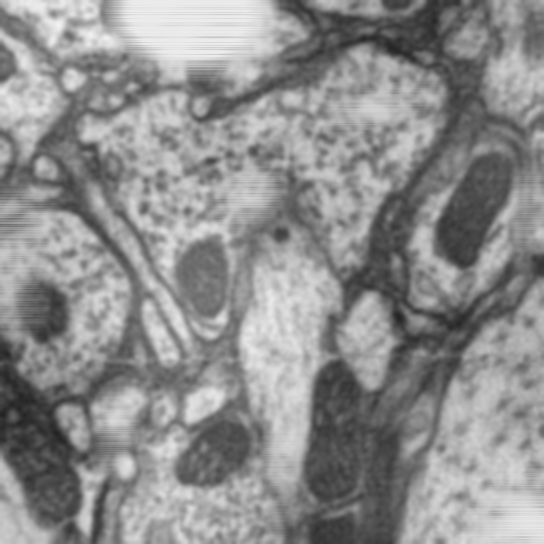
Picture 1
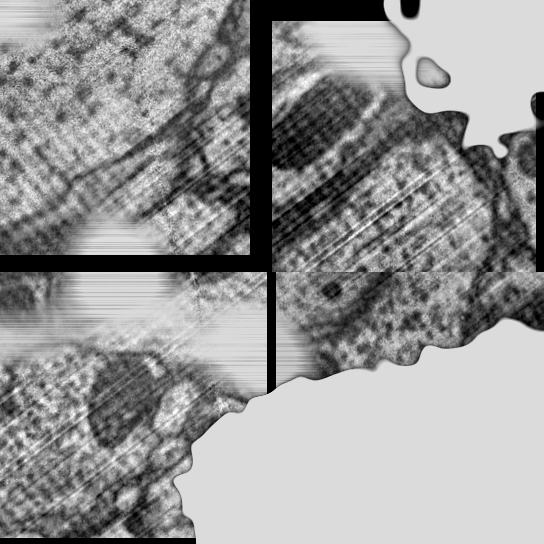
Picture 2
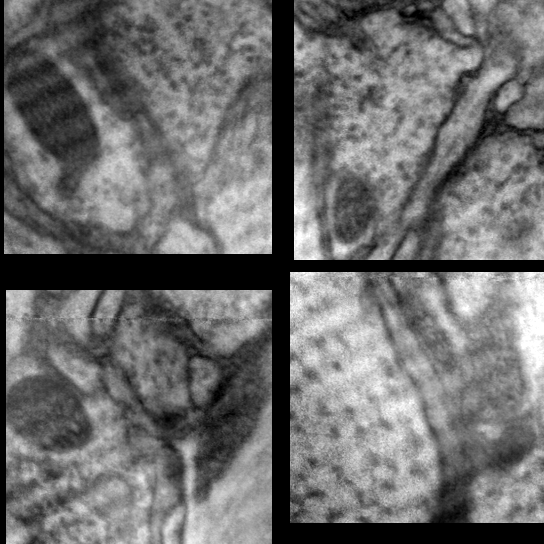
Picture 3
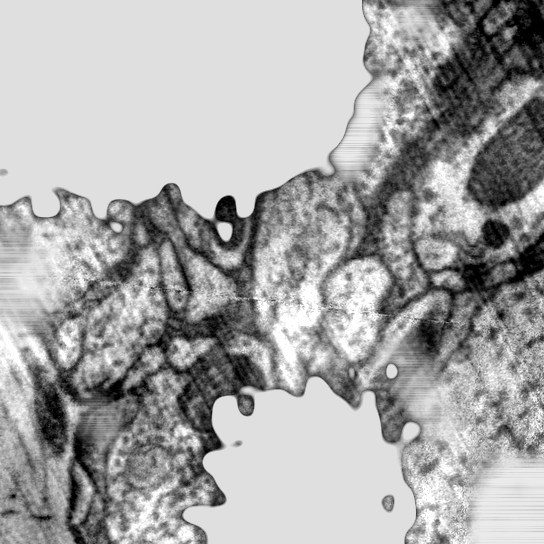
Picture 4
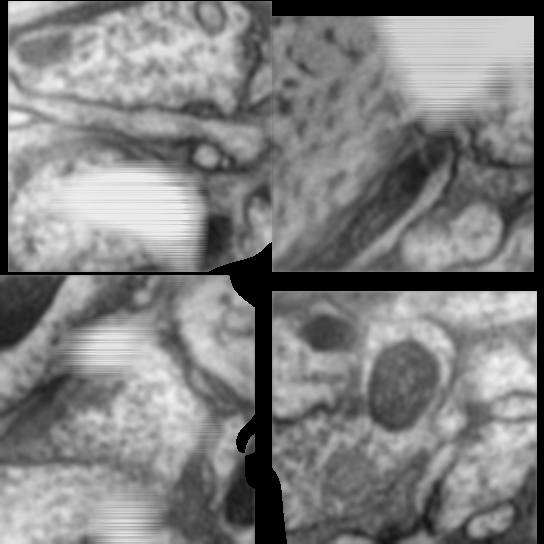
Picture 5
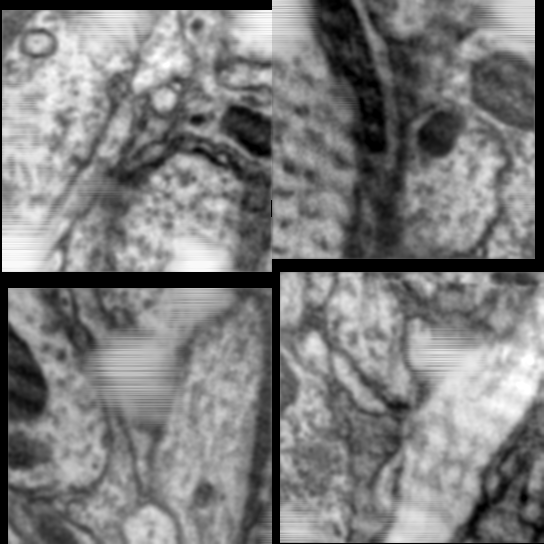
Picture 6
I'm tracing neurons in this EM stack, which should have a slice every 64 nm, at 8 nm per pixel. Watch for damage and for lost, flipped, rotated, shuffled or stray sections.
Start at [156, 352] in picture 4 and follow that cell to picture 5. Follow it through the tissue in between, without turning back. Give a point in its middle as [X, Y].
[445, 457]

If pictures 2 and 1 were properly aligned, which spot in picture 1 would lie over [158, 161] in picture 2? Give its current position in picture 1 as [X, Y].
[433, 354]

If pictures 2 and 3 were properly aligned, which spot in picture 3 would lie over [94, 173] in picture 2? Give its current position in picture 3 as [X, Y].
[395, 341]

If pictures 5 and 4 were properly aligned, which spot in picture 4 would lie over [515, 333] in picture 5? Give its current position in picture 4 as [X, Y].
[248, 274]

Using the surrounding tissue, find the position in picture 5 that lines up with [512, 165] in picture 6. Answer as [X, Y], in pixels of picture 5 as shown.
[331, 414]

